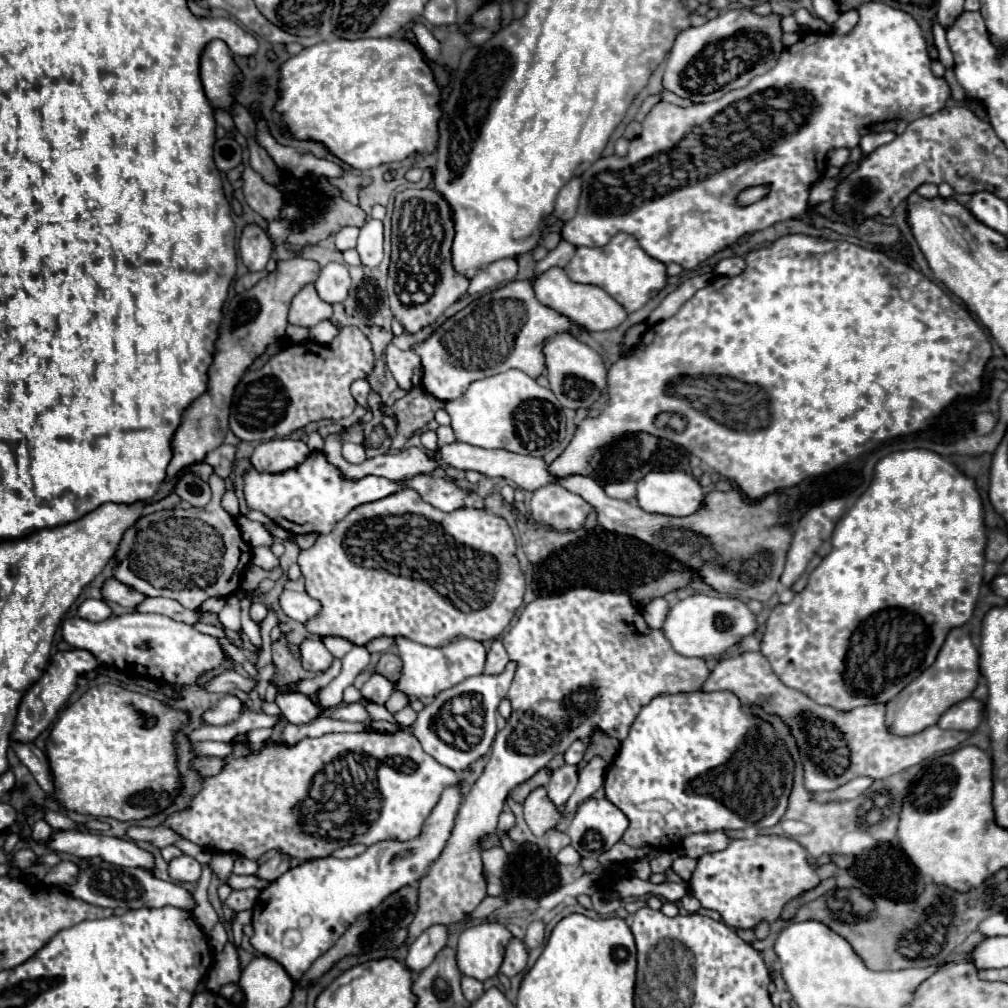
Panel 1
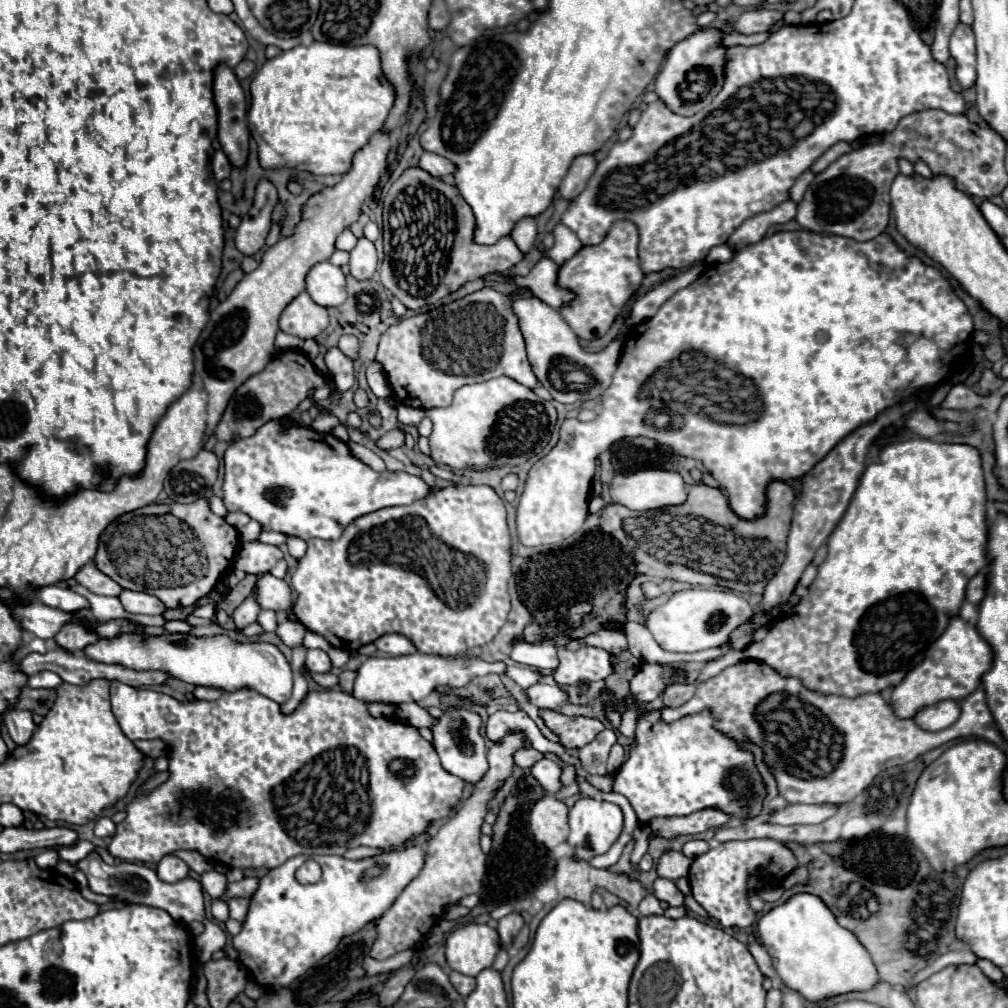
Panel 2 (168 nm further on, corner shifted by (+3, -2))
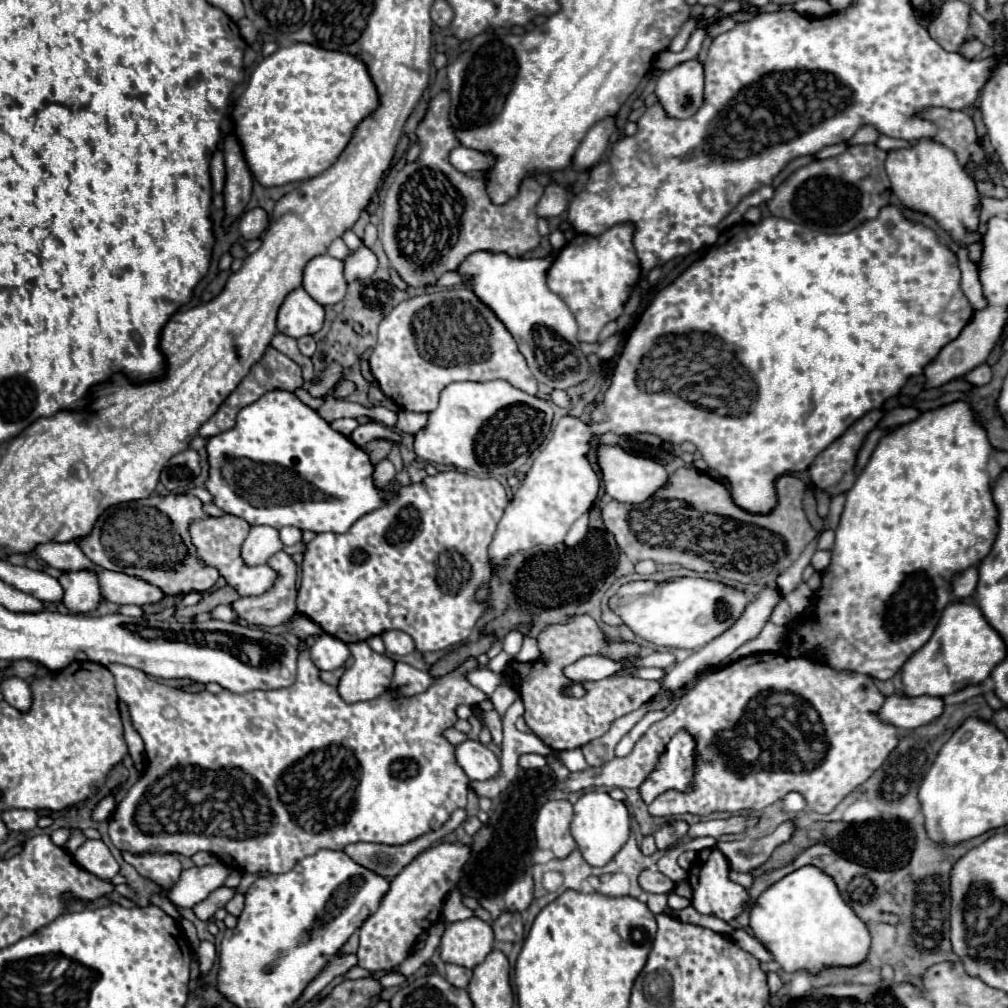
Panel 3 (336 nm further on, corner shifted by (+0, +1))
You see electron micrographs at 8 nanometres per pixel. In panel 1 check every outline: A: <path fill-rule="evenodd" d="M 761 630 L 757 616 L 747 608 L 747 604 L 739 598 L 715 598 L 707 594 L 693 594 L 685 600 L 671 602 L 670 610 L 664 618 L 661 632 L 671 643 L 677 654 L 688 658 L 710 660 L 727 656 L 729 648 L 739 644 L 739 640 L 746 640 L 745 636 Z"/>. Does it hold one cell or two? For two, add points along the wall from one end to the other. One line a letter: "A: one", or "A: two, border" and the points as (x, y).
A: one

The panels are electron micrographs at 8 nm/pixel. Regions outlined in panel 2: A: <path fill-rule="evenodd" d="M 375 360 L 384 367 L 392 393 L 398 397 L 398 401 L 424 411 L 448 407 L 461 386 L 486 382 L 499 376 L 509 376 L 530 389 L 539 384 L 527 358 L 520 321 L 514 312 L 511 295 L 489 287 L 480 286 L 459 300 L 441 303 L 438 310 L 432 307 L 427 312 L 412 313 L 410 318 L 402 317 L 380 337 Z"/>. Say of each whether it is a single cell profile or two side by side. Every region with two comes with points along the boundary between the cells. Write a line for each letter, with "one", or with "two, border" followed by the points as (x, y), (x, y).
A: one

